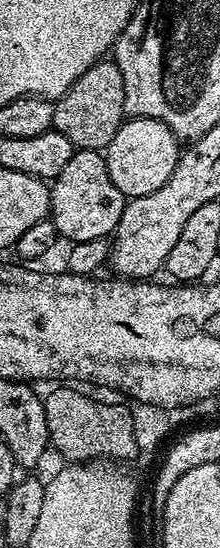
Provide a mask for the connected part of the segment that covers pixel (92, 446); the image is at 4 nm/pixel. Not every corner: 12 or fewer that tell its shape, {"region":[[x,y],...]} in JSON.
{"region":[[76,393],[49,397],[48,440],[68,463],[127,457],[121,408]]}

